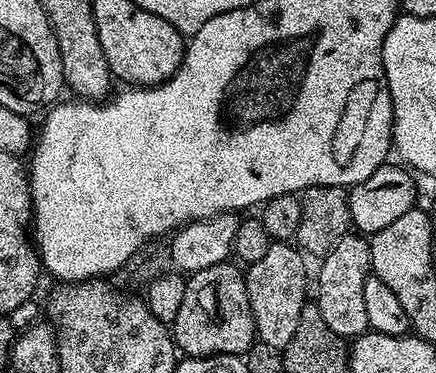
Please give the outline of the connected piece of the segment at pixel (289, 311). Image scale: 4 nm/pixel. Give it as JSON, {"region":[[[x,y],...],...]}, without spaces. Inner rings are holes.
{"region":[[[272,243],[266,255],[262,255],[258,263],[247,266],[244,273],[257,338],[281,351],[288,346],[290,339],[294,339],[294,331],[298,331],[298,323],[302,319],[302,307],[310,297],[310,273],[308,277],[304,260],[305,254],[295,244]]]}

